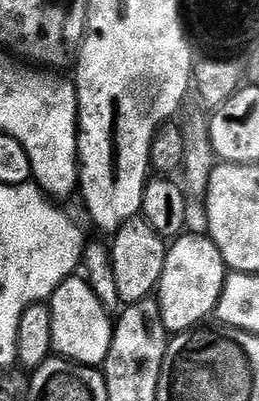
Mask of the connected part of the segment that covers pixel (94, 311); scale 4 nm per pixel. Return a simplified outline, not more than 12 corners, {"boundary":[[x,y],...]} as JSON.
{"boundary":[[89,282],[48,298],[53,352],[102,367],[115,322]]}

